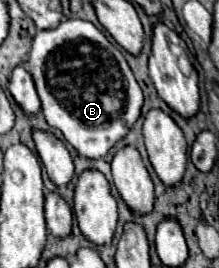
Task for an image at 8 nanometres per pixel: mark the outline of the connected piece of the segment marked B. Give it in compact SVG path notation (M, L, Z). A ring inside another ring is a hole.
M68 18L52 30L38 30L24 66L34 76L46 122L58 128L80 156L104 156L140 116L144 96L124 54L88 20Z

